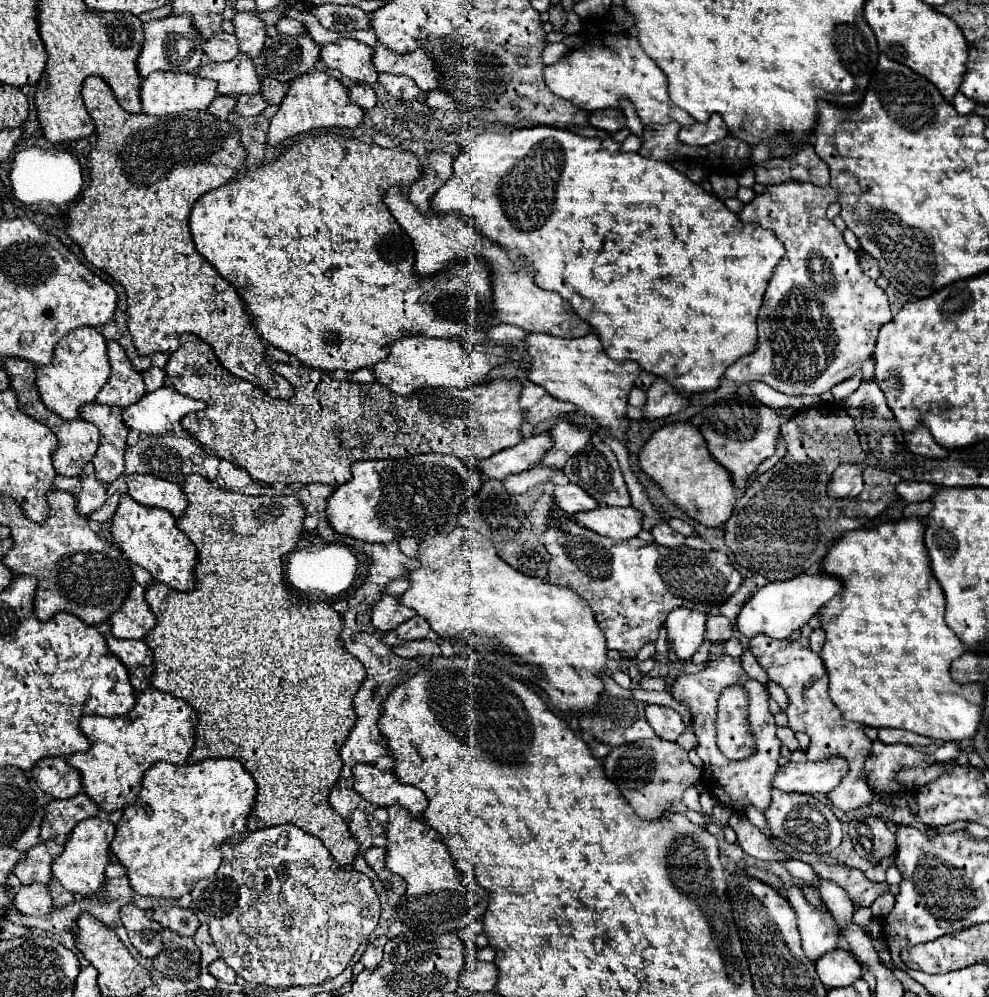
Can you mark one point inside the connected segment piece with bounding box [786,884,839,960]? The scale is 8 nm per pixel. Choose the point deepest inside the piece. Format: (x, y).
(820, 933)

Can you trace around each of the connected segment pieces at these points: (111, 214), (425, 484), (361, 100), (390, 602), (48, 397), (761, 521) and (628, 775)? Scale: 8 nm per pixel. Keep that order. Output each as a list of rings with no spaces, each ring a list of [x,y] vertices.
[[[98,76],[84,80],[82,96],[90,116],[96,122],[98,142],[88,154],[92,182],[68,212],[68,234],[76,244],[82,246],[82,252],[90,264],[104,270],[126,288],[130,314],[128,330],[138,352],[174,352],[178,350],[182,332],[192,332],[216,350],[220,364],[234,376],[252,382],[272,398],[292,398],[294,386],[290,386],[284,376],[272,370],[272,362],[266,356],[266,346],[252,324],[242,296],[214,270],[210,262],[202,258],[202,254],[198,254],[188,226],[194,202],[202,194],[236,180],[238,170],[248,158],[246,148],[242,142],[238,142],[238,130],[234,130],[234,124],[218,120],[214,114],[206,114],[206,110],[162,118],[142,112],[130,114],[118,106],[114,92],[110,92],[104,78]]]
[[[416,454],[398,460],[364,460],[352,464],[352,480],[338,486],[328,498],[328,520],[338,534],[352,536],[364,542],[392,542],[396,538],[414,536],[424,538],[424,534],[442,528],[448,520],[458,518],[462,504],[472,498],[482,486],[482,474],[468,468],[468,464],[454,456],[442,454]]]
[[[354,84],[354,86],[350,86],[348,88],[348,98],[350,98],[350,102],[358,104],[364,110],[372,110],[378,104],[376,94],[374,94],[374,90],[368,84]]]
[[[384,594],[380,598],[380,602],[374,606],[372,610],[372,624],[382,630],[382,632],[388,632],[388,630],[394,630],[394,626],[400,626],[402,622],[414,618],[414,610],[402,606],[398,602],[398,596],[390,596],[390,594]]]
[[[94,326],[76,328],[66,334],[54,350],[50,366],[38,366],[38,392],[44,404],[64,420],[78,420],[80,408],[94,402],[98,390],[110,380],[110,360],[106,358],[106,338]]]
[[[810,408],[796,412],[792,420],[782,424],[780,434],[786,442],[786,454],[784,458],[758,476],[752,486],[736,500],[734,514],[724,526],[724,538],[726,546],[734,552],[736,562],[756,574],[762,574],[766,580],[788,580],[794,578],[808,568],[812,568],[816,562],[820,562],[830,546],[838,538],[842,538],[848,530],[862,528],[868,520],[874,520],[884,510],[892,508],[898,502],[898,496],[894,494],[896,484],[892,482],[892,474],[876,468],[864,468],[864,490],[856,498],[830,498],[826,492],[826,484],[830,482],[832,472],[842,462],[862,462],[866,458],[864,450],[860,448],[858,432],[852,428],[852,416],[836,416],[834,412],[824,412],[820,408]]]
[[[662,738],[638,740],[614,748],[604,760],[604,772],[642,820],[658,820],[672,808],[672,802],[682,800],[686,788],[694,786],[700,778],[700,768],[688,760],[688,752],[676,742]]]

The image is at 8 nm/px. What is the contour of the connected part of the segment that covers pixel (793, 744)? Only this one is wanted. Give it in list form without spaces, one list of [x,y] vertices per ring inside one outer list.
[[[780,726],[780,728],[778,728],[778,738],[780,738],[780,742],[782,742],[784,746],[788,746],[792,752],[800,748],[800,746],[798,746],[798,740],[796,740],[796,736],[794,736],[794,732],[792,732],[788,726]]]

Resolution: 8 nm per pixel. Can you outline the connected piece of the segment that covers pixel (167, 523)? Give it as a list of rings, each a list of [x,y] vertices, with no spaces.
[[[128,494],[122,496],[118,510],[110,526],[114,542],[122,548],[126,558],[142,568],[146,568],[156,582],[162,582],[178,592],[194,590],[196,586],[196,546],[178,530],[176,518],[162,508],[148,508],[134,502]]]

